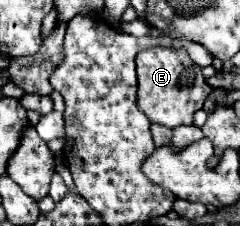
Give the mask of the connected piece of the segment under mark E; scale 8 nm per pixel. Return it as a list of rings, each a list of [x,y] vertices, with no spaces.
[[[150,48],[136,56],[138,68],[138,94],[136,104],[154,124],[166,128],[176,128],[182,124],[194,124],[194,112],[202,110],[204,100],[210,96],[212,88],[202,76],[202,68],[196,66],[188,54],[170,48]]]

